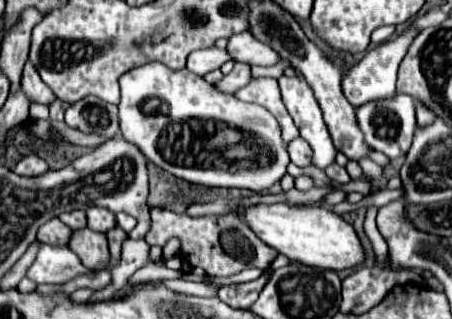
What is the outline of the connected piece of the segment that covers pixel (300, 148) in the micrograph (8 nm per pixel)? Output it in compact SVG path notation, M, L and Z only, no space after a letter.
M296 138L296 140L292 140L292 142L288 144L288 154L290 154L290 160L292 160L296 166L304 168L304 166L310 164L312 148L308 146L308 142L306 142L304 138Z

